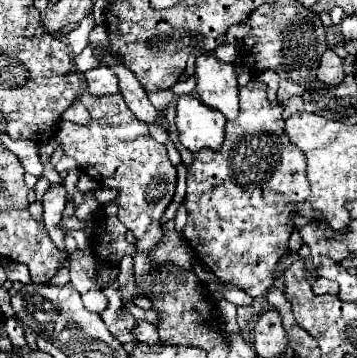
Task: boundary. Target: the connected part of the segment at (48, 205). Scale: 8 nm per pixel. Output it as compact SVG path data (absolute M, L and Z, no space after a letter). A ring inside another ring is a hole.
M51 185L51 189L43 197L43 207L45 207L43 223L45 223L45 229L49 231L49 237L53 237L55 245L59 249L65 249L63 231L59 229L59 221L61 221L65 203L67 203L67 197L65 195L67 195L67 191L65 191L63 185Z

